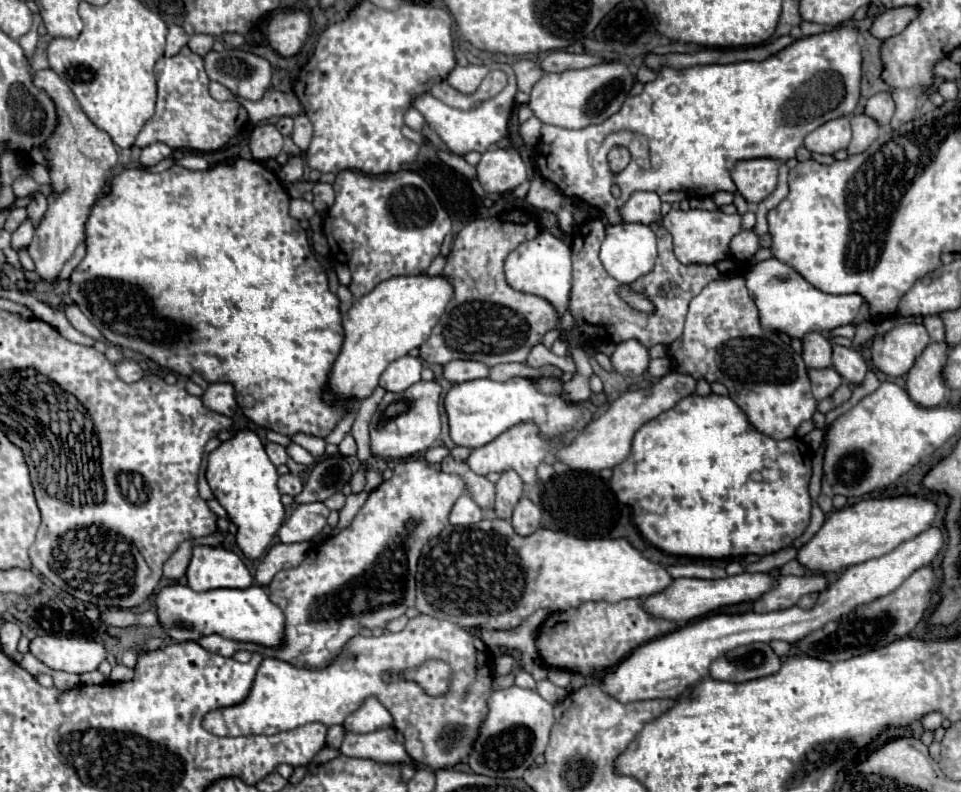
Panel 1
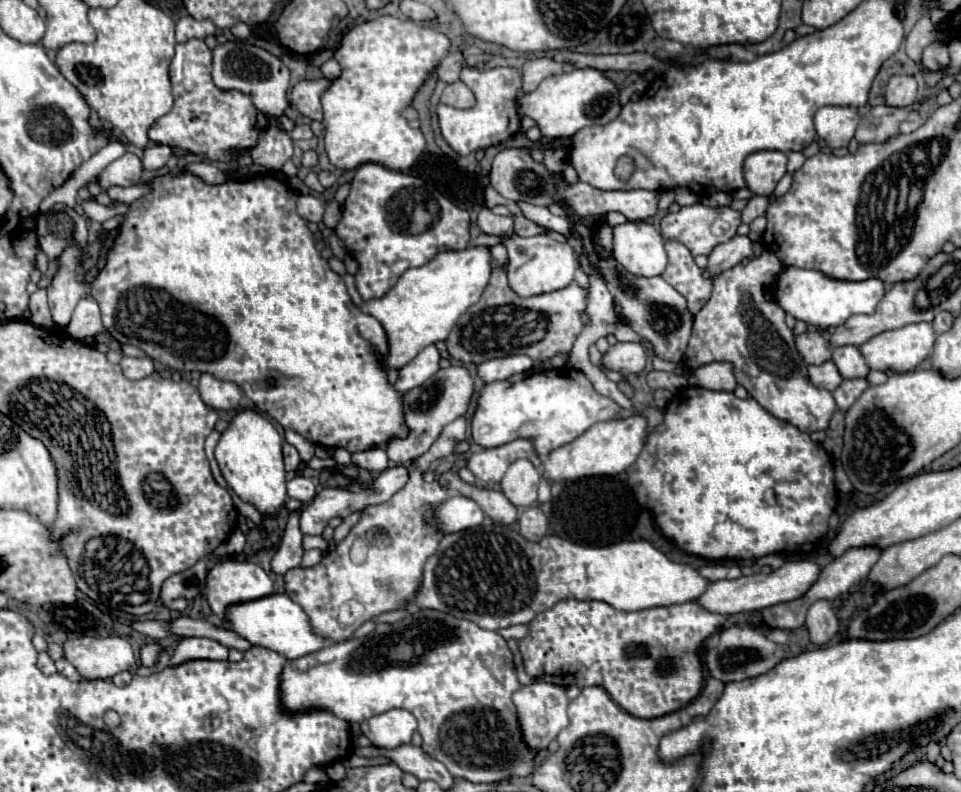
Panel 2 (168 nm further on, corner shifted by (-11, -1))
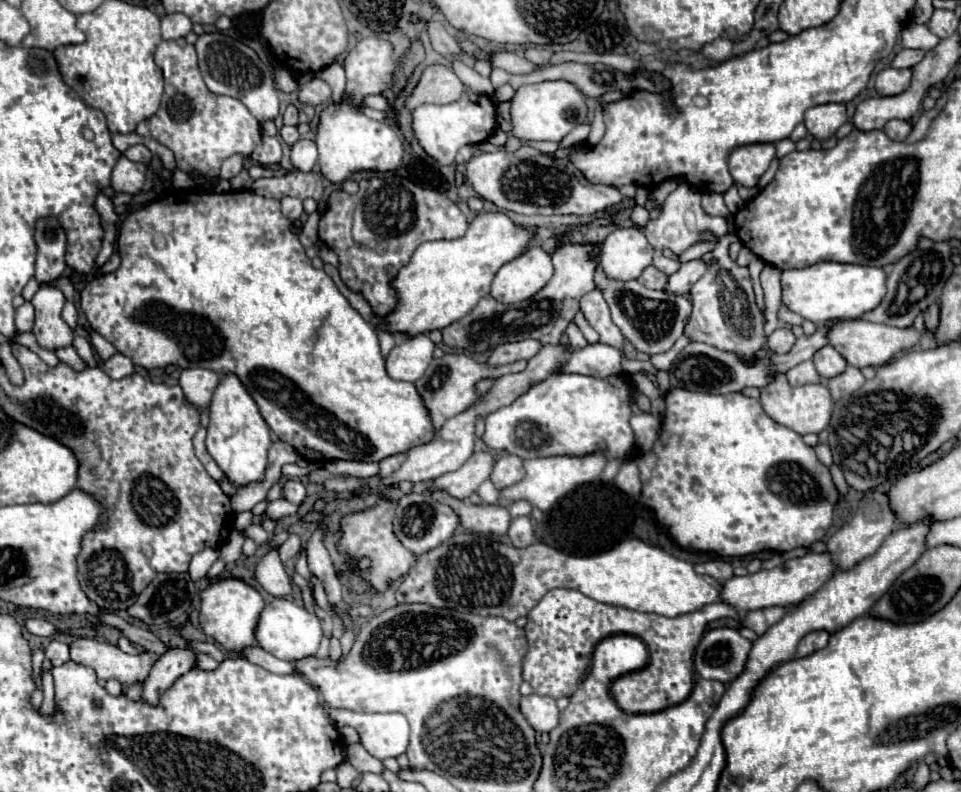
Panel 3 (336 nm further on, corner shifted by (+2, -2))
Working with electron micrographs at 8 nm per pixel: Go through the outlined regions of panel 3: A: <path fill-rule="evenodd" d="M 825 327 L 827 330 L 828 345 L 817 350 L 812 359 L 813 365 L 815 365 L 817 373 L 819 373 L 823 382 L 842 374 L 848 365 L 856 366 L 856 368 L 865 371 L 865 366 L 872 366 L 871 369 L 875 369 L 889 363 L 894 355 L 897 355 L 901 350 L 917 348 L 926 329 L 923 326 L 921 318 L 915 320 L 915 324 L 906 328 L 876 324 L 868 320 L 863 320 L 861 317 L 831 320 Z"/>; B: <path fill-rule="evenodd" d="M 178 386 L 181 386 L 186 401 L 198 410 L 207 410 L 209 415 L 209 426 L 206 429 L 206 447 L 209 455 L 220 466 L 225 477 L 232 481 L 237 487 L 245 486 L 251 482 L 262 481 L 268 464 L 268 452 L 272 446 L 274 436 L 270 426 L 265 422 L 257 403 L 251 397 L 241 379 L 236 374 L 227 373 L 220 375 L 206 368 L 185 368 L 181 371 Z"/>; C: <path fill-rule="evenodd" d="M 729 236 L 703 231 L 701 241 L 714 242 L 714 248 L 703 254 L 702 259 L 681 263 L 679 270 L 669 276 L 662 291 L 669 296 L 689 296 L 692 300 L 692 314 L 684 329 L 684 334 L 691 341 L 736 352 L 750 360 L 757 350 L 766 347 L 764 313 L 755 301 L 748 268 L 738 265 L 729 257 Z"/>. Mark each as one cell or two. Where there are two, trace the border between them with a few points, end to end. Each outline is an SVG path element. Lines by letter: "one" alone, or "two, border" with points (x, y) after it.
A: two, border (828, 345), (839, 354), (848, 364)
B: two, border (221, 376), (212, 392), (207, 409)
C: two, border (702, 258), (706, 264), (706, 270), (692, 285), (689, 295)

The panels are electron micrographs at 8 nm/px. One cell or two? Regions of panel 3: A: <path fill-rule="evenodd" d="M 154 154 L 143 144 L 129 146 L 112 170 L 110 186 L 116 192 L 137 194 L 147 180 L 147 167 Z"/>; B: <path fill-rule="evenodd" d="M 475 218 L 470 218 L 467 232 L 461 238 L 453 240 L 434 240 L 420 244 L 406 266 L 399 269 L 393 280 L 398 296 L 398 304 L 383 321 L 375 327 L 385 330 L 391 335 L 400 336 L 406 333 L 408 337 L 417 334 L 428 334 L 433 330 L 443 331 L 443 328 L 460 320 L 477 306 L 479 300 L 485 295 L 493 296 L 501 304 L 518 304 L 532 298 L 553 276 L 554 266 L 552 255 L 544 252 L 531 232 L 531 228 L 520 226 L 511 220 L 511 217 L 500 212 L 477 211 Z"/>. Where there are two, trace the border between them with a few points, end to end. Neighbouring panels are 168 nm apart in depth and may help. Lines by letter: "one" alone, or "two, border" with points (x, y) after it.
A: two, border (122, 155), (133, 161), (148, 164)
B: two, border (537, 244), (531, 245), (517, 257), (507, 261), (494, 274), (489, 286), (490, 294)

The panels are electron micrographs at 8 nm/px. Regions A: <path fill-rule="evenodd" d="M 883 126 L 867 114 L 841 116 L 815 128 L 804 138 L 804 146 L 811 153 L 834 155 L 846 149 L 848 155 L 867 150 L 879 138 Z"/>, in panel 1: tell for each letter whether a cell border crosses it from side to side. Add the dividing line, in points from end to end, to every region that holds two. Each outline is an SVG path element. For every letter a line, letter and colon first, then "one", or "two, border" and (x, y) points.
A: two, border (850, 116), (851, 136), (847, 148)

